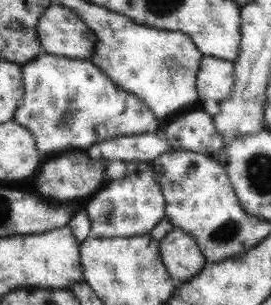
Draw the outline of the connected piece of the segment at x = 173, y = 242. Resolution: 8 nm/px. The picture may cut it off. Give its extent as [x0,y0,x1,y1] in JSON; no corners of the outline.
[159,228,207,284]

